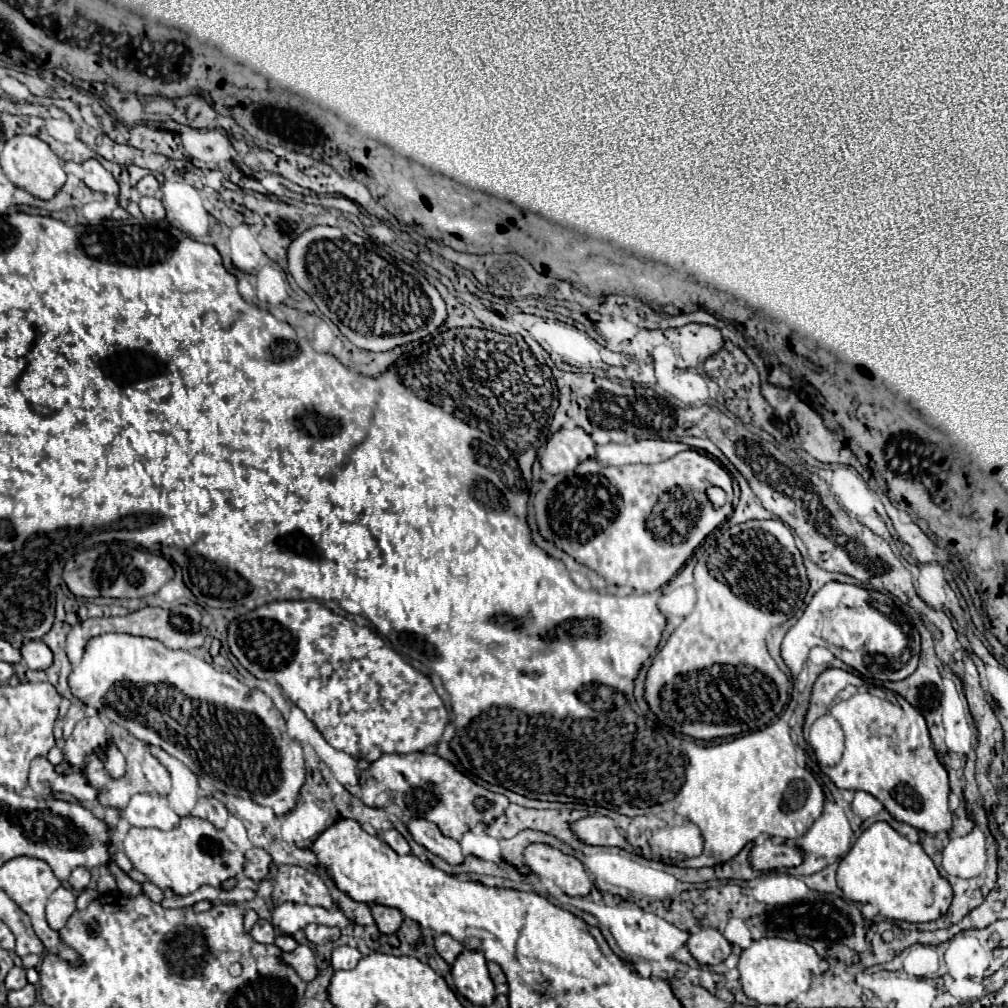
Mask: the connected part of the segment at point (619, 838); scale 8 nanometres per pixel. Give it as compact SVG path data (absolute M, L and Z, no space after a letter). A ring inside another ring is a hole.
M584 818L576 822L576 834L586 844L600 844L600 846L618 846L632 852L632 846L624 840L624 836L614 828L614 820L610 818Z

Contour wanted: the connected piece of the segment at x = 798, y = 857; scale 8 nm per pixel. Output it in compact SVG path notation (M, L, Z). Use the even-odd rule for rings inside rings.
M766 840L764 844L754 846L750 852L750 864L762 872L776 868L796 868L802 862L804 852L794 844L774 844L772 840Z

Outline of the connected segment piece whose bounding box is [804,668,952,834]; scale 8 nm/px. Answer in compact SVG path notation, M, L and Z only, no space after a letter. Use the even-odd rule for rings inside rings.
M828 668L814 684L804 734L810 732L820 716L834 716L846 734L846 750L838 766L820 766L821 771L830 776L838 788L870 792L900 822L932 834L948 832L952 828L948 772L936 756L926 720L920 710L900 695L895 694L898 703L893 704L888 694L895 699L891 692L866 683L852 672Z

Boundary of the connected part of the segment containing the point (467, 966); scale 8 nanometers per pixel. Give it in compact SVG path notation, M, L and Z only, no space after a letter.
M462 950L452 964L452 976L458 992L474 1004L492 1004L496 992L488 976L486 958L480 950Z

